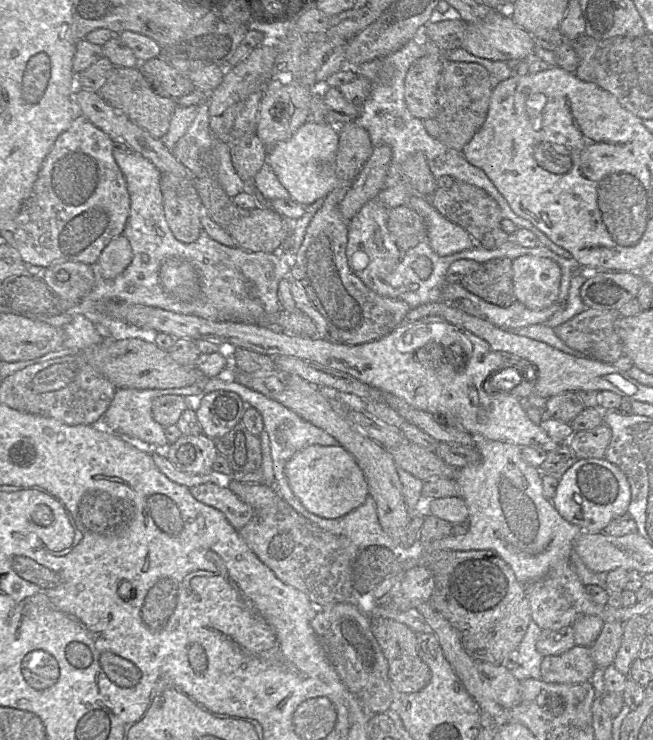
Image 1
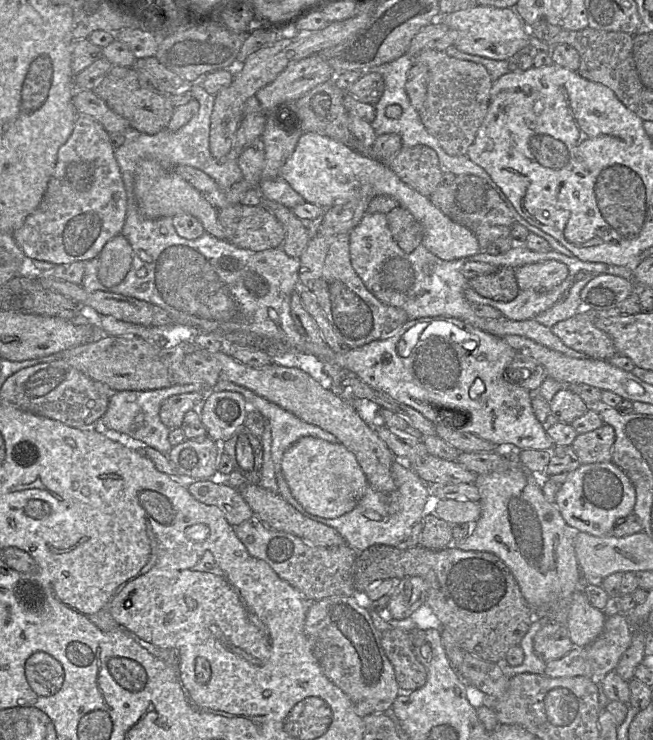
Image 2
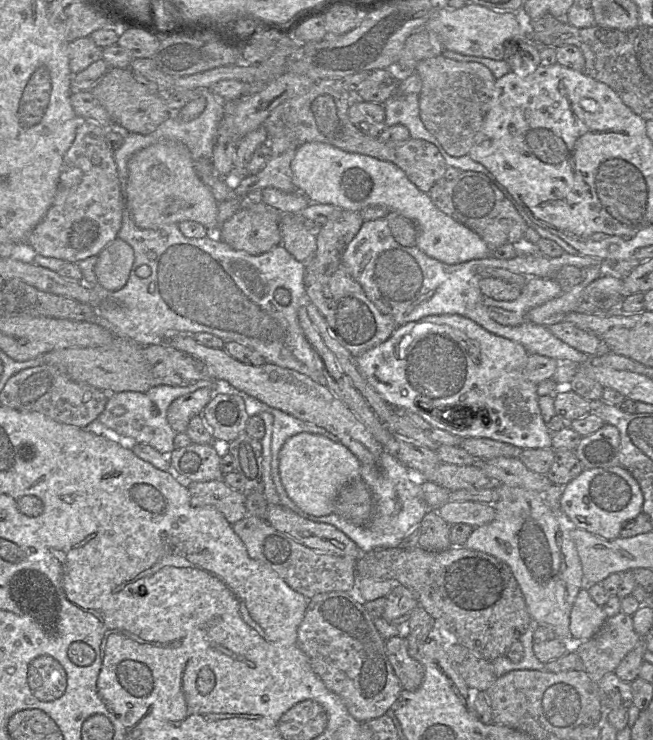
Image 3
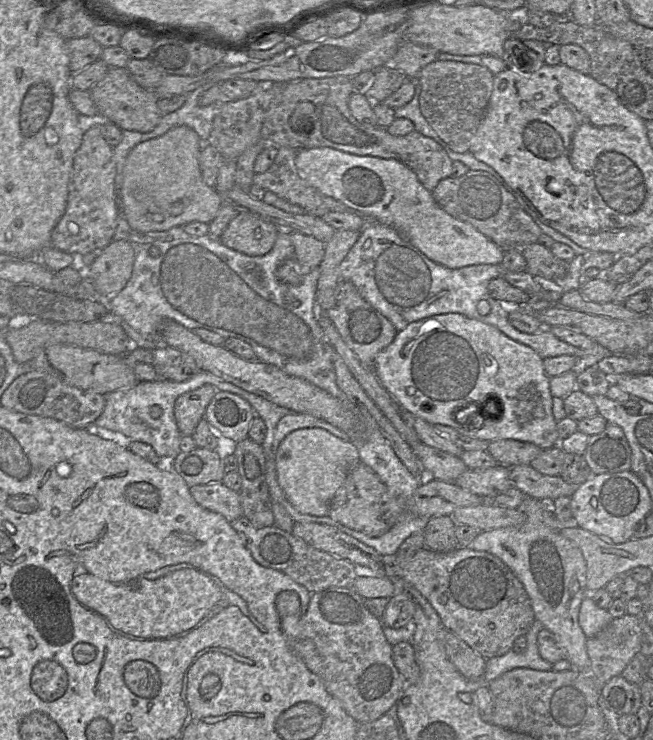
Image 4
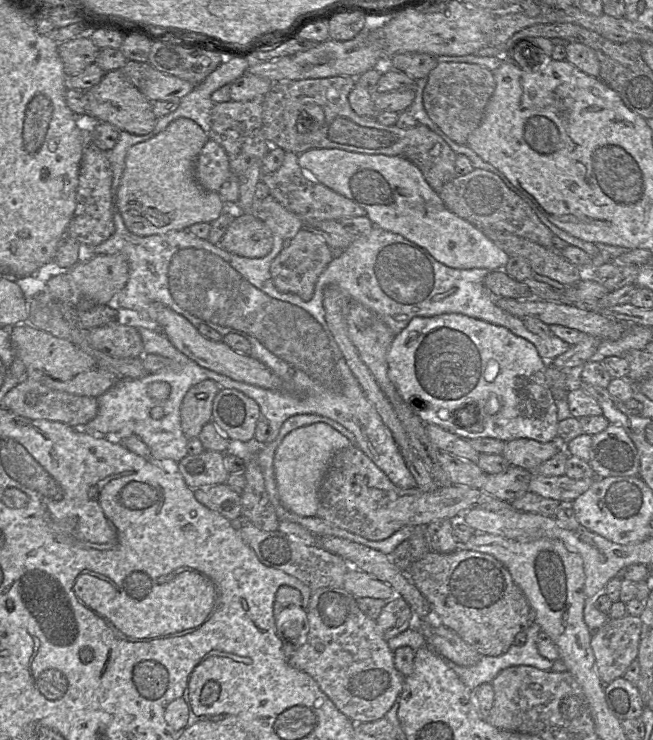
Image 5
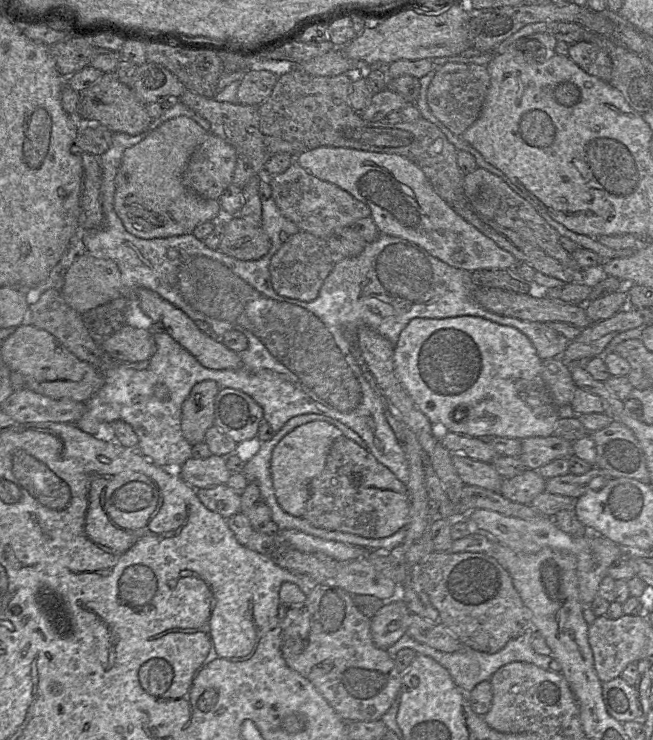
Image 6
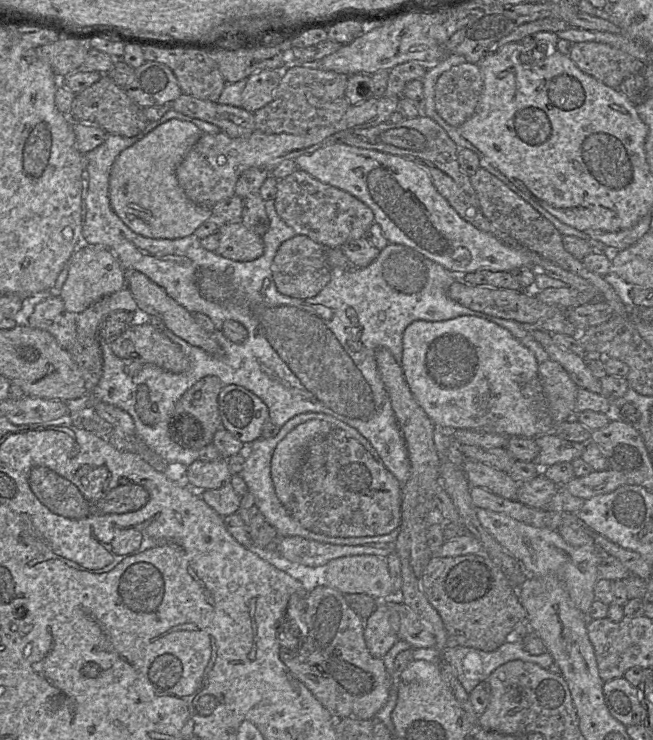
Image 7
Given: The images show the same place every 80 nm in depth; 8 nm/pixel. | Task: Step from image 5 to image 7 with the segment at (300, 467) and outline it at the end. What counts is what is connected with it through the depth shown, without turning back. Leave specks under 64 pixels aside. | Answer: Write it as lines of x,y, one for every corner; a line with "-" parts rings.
310,420
295,427
277,444
271,459
271,477
276,495
286,510
292,497
292,480
304,461
308,445
332,429
339,428
326,421

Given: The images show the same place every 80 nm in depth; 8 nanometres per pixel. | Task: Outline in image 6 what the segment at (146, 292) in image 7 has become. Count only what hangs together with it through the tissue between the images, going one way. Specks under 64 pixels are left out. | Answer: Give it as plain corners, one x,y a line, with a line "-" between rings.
138,287
134,290
134,301
141,310
153,321
163,325
164,331
180,346
192,354
197,361
208,369
236,370
241,367
239,354
227,348
220,339
213,339
200,331
195,322
181,309
174,306
156,292

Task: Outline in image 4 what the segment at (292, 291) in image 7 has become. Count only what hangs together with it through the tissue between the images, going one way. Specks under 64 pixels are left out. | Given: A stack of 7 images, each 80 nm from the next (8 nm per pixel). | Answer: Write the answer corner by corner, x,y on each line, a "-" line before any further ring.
298,231
290,233
294,247
293,258
283,261
275,275
283,284
299,285
305,276
319,265
324,257
325,243

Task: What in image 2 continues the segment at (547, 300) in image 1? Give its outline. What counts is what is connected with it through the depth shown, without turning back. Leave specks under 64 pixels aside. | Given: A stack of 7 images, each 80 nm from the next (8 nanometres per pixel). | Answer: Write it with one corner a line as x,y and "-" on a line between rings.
556,260
526,264
514,269
520,290
549,291
569,274
567,265

